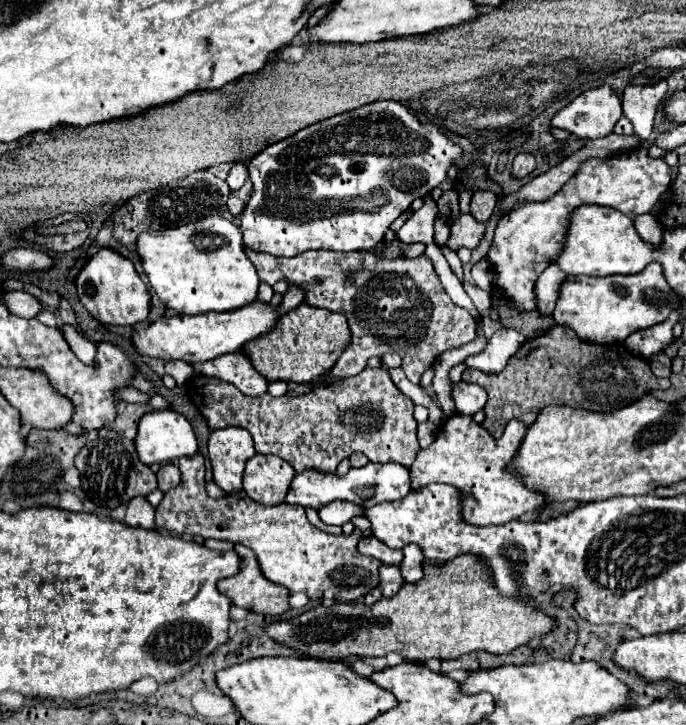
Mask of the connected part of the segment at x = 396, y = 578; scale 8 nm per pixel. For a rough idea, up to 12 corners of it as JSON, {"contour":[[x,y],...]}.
{"contour":[[399,566],[379,568],[383,596],[395,596],[405,584]]}

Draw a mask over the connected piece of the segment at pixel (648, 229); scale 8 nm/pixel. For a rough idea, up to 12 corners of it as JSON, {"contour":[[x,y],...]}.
{"contour":[[651,214],[637,216],[635,228],[645,242],[659,244],[663,228]]}

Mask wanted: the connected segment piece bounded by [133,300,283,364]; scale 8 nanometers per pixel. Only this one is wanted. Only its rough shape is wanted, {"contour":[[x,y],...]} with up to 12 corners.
{"contour":[[279,306],[165,316],[133,332],[141,354],[205,362],[267,336]]}

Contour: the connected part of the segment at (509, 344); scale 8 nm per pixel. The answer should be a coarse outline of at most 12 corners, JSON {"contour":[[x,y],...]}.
{"contour":[[501,328],[483,352],[463,364],[497,374],[517,354],[525,338]]}

